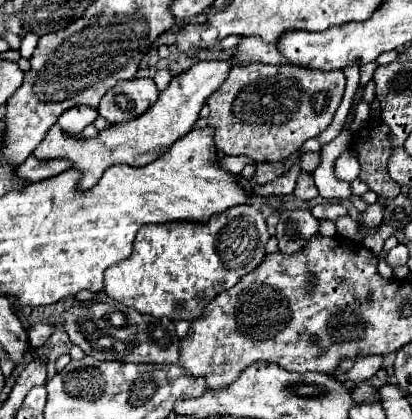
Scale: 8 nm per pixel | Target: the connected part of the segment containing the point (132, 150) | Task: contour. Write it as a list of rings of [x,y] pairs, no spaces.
[[[199,62],[187,72],[175,76],[169,86],[159,94],[159,100],[139,118],[123,124],[113,124],[109,130],[99,132],[97,138],[87,140],[75,140],[61,132],[61,128],[55,124],[43,142],[35,148],[35,156],[39,160],[51,160],[51,158],[69,158],[73,162],[73,168],[77,168],[83,178],[79,182],[81,190],[87,190],[87,186],[95,186],[103,172],[113,164],[129,164],[129,166],[145,166],[153,162],[163,150],[167,150],[171,144],[175,144],[179,138],[183,138],[191,126],[199,118],[199,110],[205,104],[205,98],[209,98],[217,86],[221,86],[229,74],[229,62]]]

